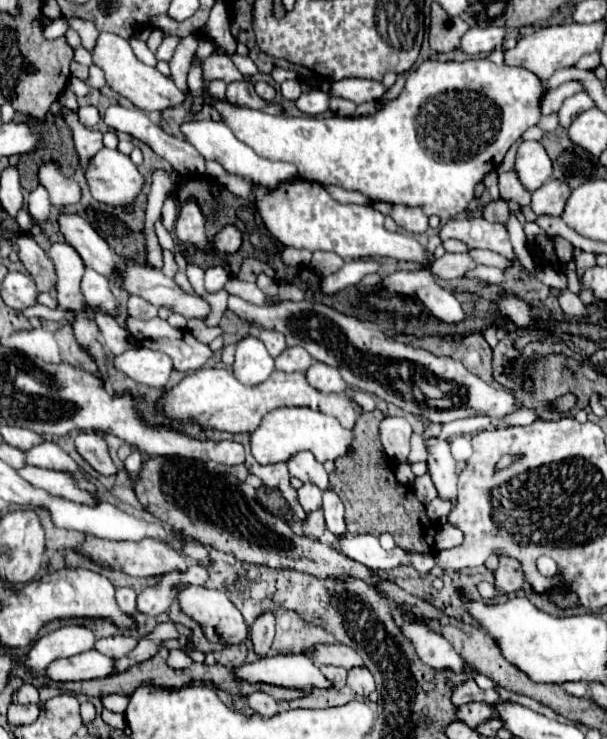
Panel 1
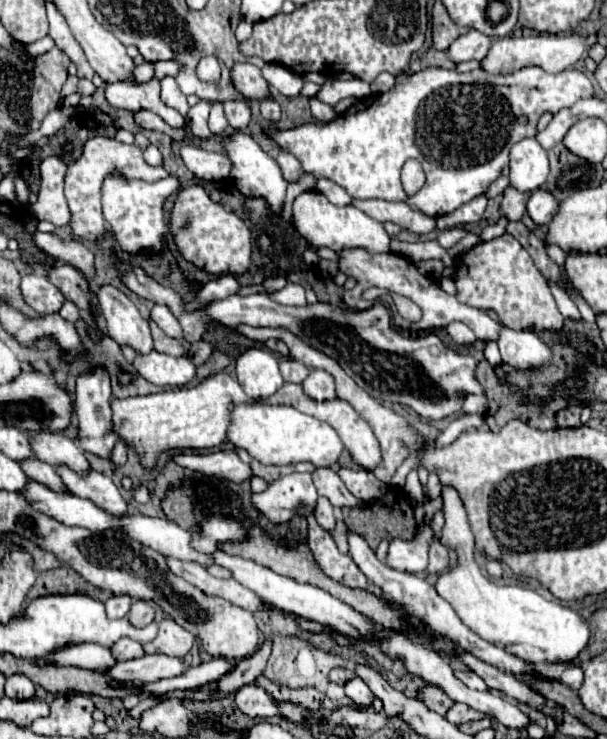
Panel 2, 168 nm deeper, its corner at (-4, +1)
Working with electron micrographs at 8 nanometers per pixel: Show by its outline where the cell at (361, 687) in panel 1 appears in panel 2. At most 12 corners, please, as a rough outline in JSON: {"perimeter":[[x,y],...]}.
{"perimeter":[[352,678],[344,686],[346,696],[358,706],[368,708],[374,700],[370,688]]}

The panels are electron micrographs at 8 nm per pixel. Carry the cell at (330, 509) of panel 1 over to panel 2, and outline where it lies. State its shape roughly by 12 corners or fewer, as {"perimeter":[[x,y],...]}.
{"perimeter":[[356,532],[350,556],[412,618],[520,680],[532,662],[482,640],[424,578],[388,568]]}

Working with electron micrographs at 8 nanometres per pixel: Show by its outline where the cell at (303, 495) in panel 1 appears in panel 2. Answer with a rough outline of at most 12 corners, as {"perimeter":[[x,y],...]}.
{"perimeter":[[318,498],[316,520],[326,532],[334,532],[332,504]]}

